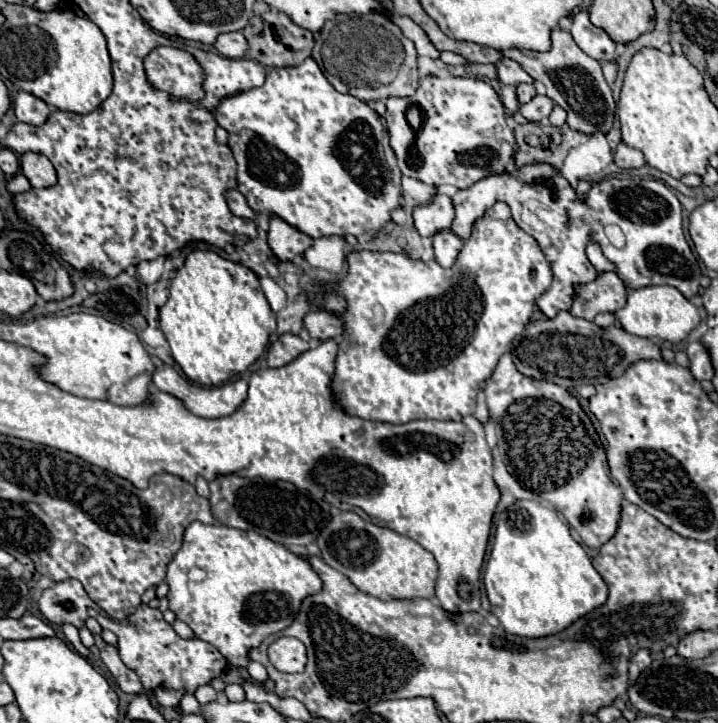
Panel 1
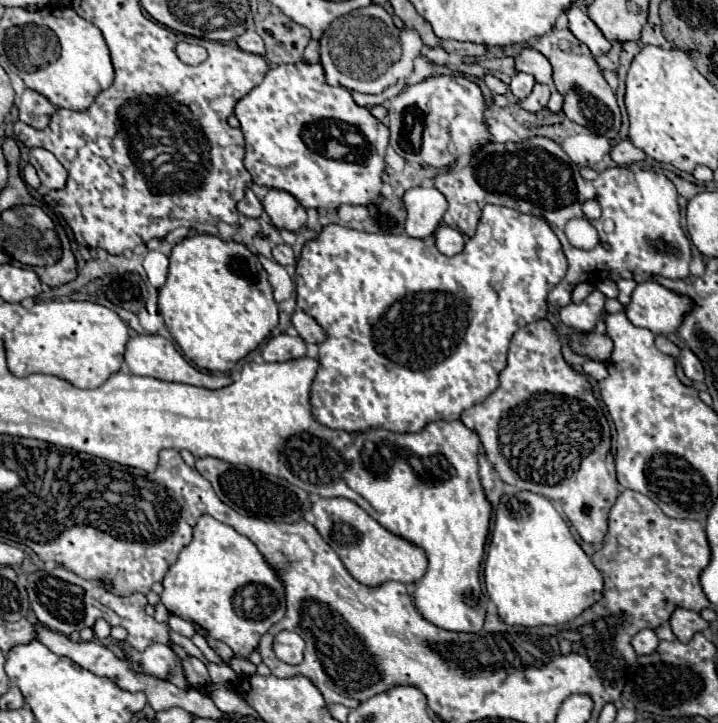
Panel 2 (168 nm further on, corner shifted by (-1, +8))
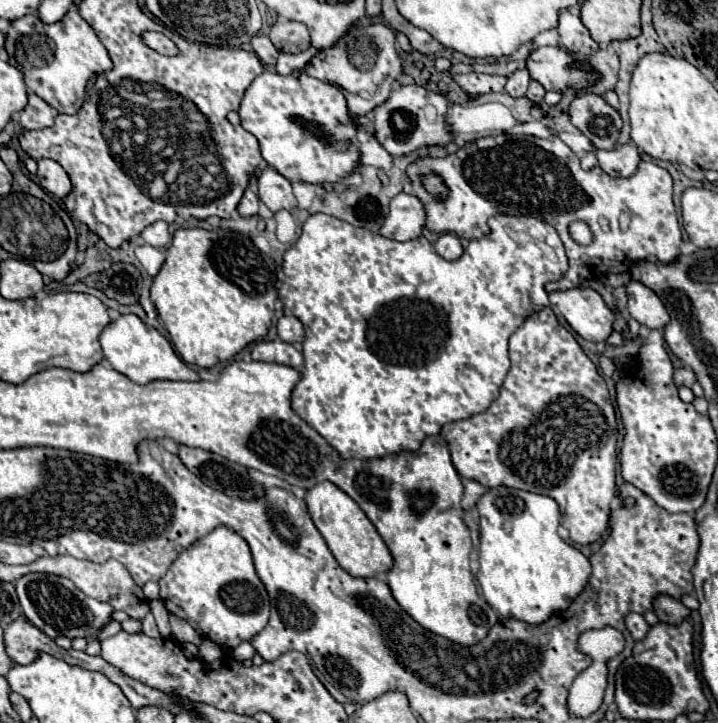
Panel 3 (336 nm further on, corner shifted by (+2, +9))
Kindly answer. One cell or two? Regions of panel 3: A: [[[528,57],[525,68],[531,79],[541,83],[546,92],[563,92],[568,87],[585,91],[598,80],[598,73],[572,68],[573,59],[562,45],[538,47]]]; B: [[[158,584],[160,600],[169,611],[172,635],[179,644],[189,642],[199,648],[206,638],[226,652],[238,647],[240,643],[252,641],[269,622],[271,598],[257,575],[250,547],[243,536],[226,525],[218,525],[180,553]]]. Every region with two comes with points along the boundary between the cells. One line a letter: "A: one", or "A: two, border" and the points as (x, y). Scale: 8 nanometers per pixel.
A: one
B: two, border (169, 613), (172, 612), (185, 620), (203, 638)

